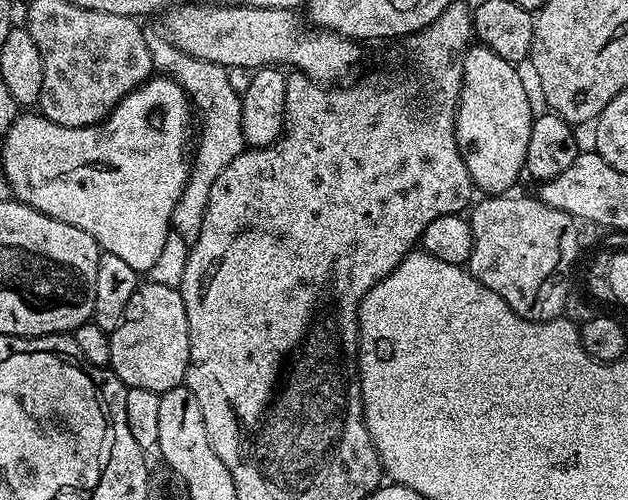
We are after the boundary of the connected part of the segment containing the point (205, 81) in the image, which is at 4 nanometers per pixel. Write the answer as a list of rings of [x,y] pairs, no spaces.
[[[147,30],[146,44],[152,53],[155,72],[175,79],[184,88],[197,114],[198,111],[202,114],[202,123],[206,126],[198,139],[198,152],[195,155],[193,152],[192,155],[190,176],[186,179],[184,193],[180,193],[180,201],[176,201],[176,209],[172,209],[170,218],[173,234],[179,235],[184,241],[183,244],[189,245],[200,237],[204,209],[208,209],[208,193],[212,193],[216,177],[220,177],[220,172],[232,161],[236,161],[242,151],[247,150],[240,125],[242,97],[239,88],[234,88],[234,83],[230,80],[231,72],[227,68],[184,53],[175,43],[171,43],[161,30]]]

